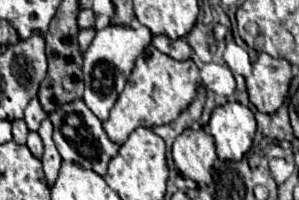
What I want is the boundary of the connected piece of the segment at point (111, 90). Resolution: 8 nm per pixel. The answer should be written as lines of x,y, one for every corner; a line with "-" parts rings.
108,24
106,28
96,30
96,36
84,54
84,84
86,84
84,102
100,120
106,120
110,108
118,100
120,92
124,90
126,80
130,78
134,70
136,58
142,54
142,50
150,42
152,42
152,36
146,26
132,28
132,26

